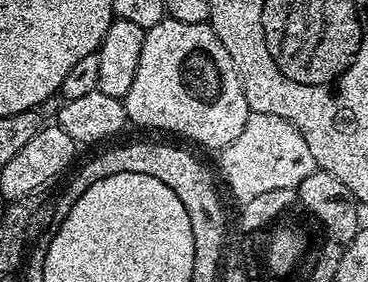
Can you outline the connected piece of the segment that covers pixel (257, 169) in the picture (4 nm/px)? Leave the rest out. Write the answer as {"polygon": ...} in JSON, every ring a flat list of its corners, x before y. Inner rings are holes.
{"polygon":[[251,112,243,132,219,155,222,175,239,204,252,201,258,194,269,190,296,189,300,181,317,170,315,158,309,152,304,137,291,123,272,113]]}

